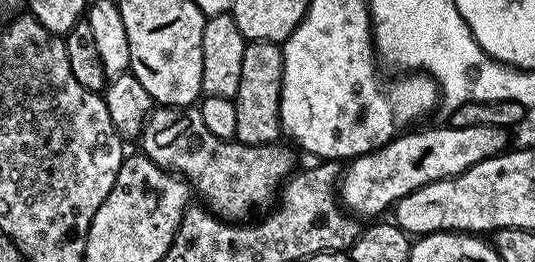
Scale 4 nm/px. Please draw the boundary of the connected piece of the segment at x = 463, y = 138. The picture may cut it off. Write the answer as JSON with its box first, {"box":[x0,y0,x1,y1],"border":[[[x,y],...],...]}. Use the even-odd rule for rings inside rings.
{"box":[339,123,511,219],"border":[[[441,123],[434,129],[416,129],[402,132],[378,149],[352,158],[344,166],[339,178],[339,201],[350,214],[369,217],[365,219],[380,218],[377,216],[384,209],[385,212],[392,210],[403,195],[411,195],[411,191],[419,191],[419,187],[439,179],[457,177],[475,167],[475,163],[506,152],[511,141],[510,134],[499,127],[451,127]]]}

